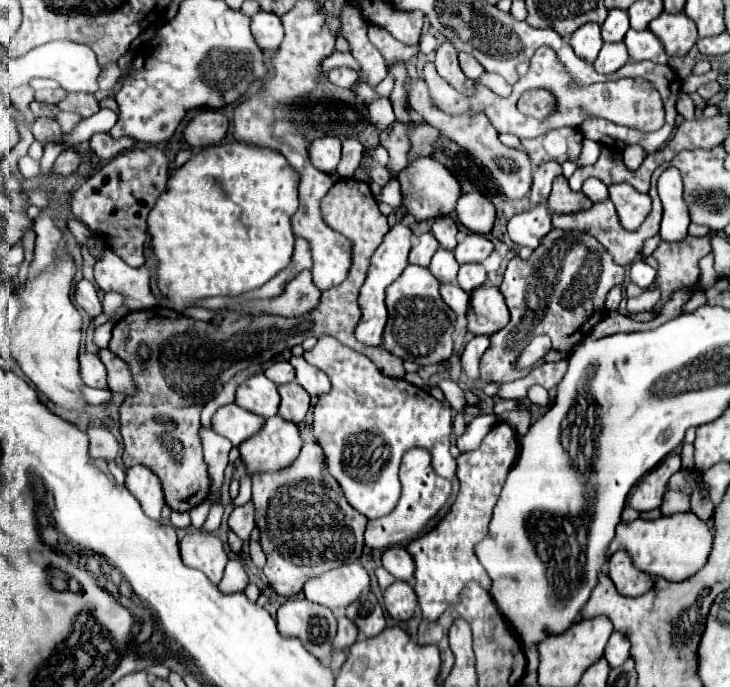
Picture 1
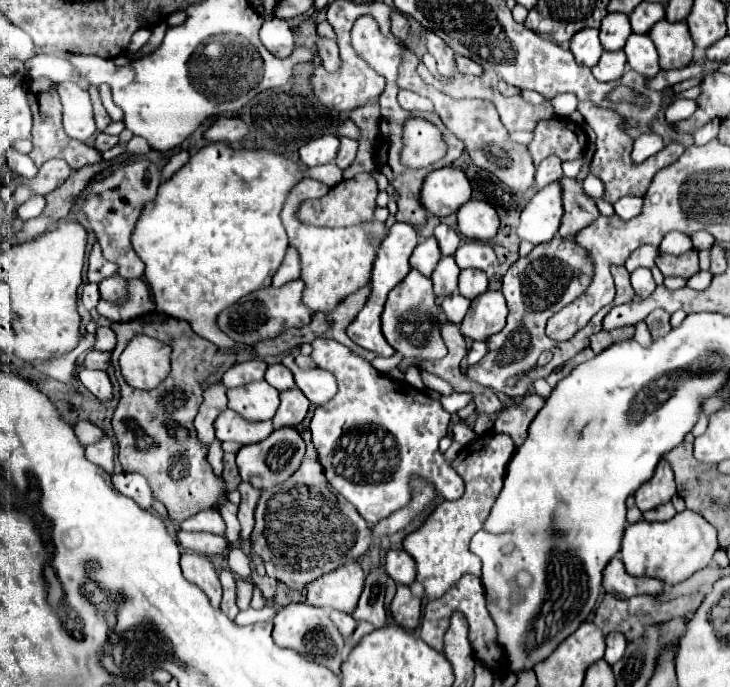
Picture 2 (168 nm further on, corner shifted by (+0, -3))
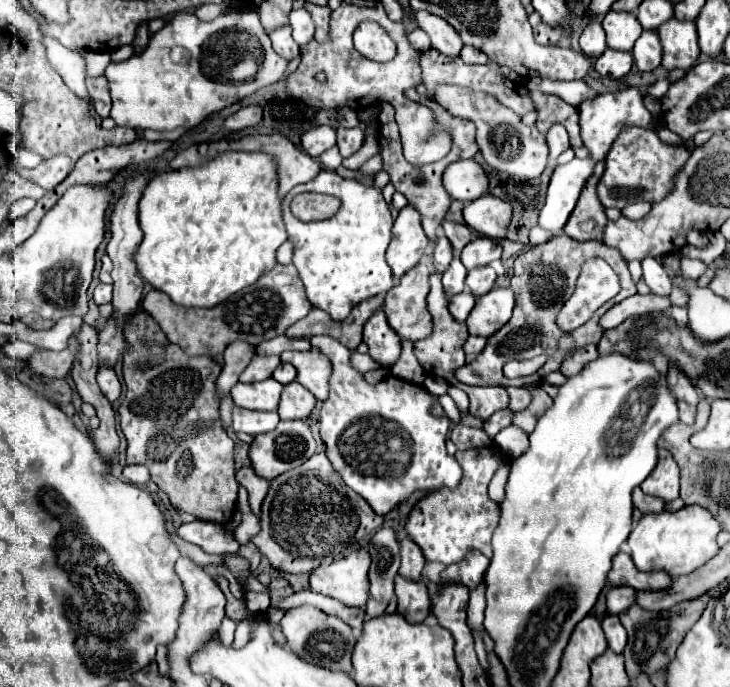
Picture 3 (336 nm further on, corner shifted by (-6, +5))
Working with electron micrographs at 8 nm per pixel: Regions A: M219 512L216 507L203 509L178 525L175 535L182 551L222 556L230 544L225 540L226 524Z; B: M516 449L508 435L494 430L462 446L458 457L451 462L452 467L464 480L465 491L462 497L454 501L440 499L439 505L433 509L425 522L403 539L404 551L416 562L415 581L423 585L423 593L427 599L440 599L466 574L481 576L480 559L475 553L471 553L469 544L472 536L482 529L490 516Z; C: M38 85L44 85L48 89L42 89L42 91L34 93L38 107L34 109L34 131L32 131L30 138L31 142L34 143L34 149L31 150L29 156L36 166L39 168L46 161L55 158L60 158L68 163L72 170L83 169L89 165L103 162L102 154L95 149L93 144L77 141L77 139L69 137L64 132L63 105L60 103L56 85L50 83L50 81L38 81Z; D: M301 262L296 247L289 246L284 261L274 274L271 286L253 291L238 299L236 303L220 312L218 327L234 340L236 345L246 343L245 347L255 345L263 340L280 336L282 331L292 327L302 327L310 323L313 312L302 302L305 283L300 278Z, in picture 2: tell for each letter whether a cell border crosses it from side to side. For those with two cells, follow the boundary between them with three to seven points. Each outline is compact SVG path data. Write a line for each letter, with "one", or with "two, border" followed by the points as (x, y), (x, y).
A: two, border (178, 529), (206, 531), (224, 538)
B: one
C: one
D: two, border (299, 278), (289, 280), (276, 287), (271, 286)

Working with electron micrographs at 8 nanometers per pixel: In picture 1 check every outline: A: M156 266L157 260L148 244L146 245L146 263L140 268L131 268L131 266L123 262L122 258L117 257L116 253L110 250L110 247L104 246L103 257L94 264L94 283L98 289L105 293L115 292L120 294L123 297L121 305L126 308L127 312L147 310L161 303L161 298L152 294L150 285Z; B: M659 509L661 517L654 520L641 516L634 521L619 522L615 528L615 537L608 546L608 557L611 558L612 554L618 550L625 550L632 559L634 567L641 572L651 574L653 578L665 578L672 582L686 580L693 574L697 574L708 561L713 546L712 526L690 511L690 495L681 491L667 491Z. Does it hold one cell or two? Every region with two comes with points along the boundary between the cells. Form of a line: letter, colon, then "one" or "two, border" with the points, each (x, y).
A: one
B: two, border (689, 511), (675, 513), (661, 516)

